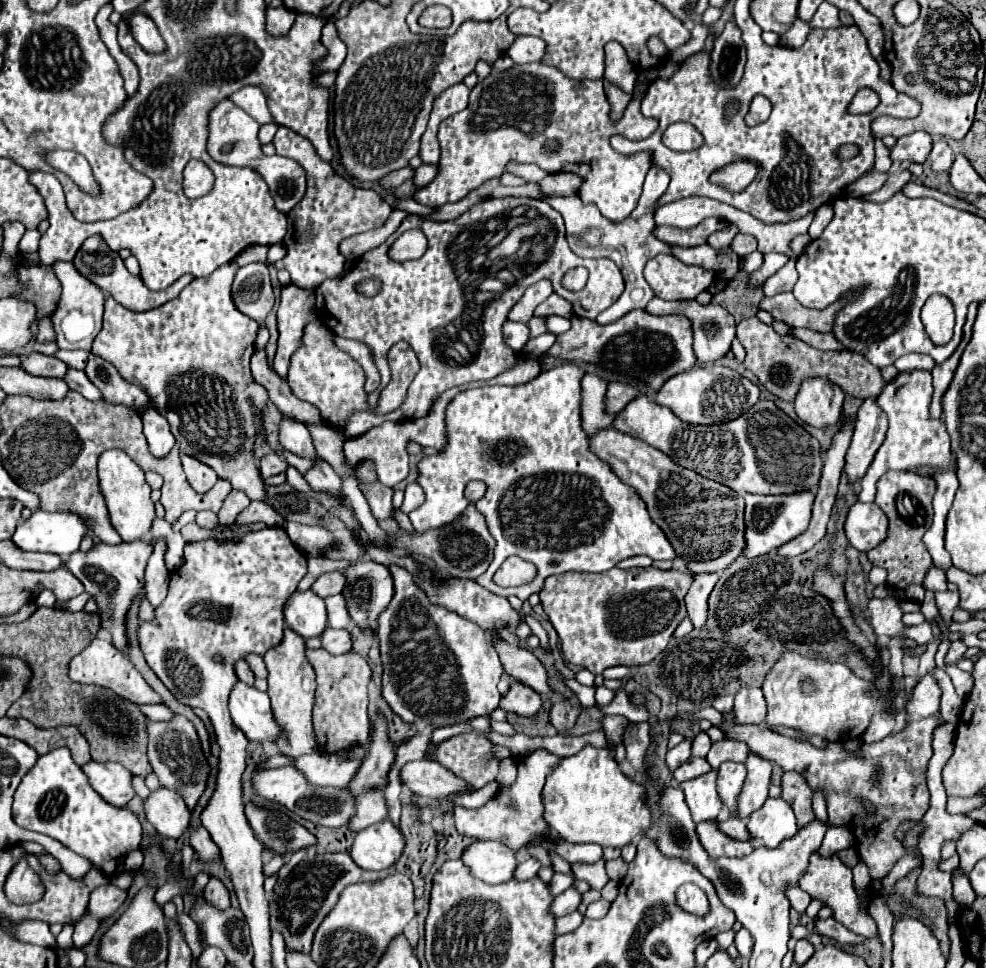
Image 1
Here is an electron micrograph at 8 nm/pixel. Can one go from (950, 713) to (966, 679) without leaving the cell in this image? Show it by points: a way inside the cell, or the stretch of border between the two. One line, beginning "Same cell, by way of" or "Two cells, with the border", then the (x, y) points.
Two cells, with the border (945, 670), (948, 673), (948, 676), (951, 678), (956, 693), (959, 696), (961, 696), (961, 698), (965, 699)

